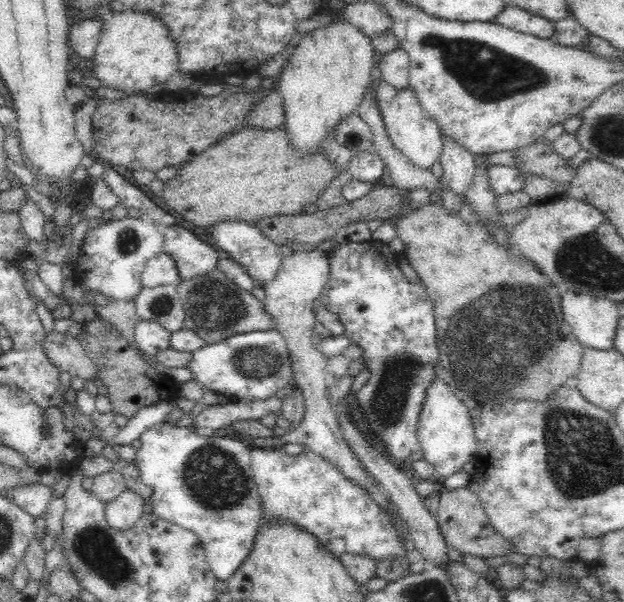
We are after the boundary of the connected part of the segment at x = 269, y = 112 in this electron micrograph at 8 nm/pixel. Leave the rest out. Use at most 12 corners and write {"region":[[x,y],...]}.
{"region":[[277,91],[248,112],[245,125],[275,129],[284,122]]}

